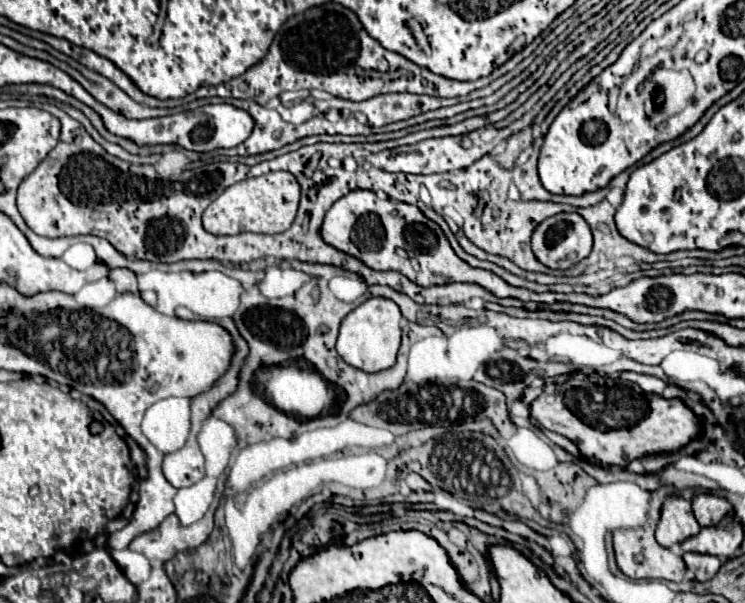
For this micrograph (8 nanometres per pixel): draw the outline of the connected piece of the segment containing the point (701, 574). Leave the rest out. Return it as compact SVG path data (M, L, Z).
M684 552L682 554L686 568L694 572L694 578L698 582L706 582L710 580L718 568L720 568L720 558L718 556L710 556L710 554L696 554L696 552Z

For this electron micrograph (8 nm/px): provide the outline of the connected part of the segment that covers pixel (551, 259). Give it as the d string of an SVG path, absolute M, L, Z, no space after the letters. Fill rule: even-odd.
M560 212L556 216L550 216L544 222L540 222L538 228L534 230L534 234L532 234L532 250L534 250L536 258L542 264L546 264L548 268L554 268L554 270L570 268L576 262L580 262L582 258L586 258L590 254L590 250L592 250L590 226L576 212L572 212L572 214Z

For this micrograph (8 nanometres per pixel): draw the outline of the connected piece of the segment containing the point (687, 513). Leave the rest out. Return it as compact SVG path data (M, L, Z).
M668 496L662 504L662 516L656 528L656 538L662 546L674 546L686 538L698 534L700 524L696 522L690 502L682 496Z

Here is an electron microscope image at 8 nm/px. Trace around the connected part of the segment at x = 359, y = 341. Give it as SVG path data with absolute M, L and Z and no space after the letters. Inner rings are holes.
M368 298L358 308L354 308L342 322L338 332L336 350L338 354L358 370L380 372L396 362L400 348L400 308L388 298Z

